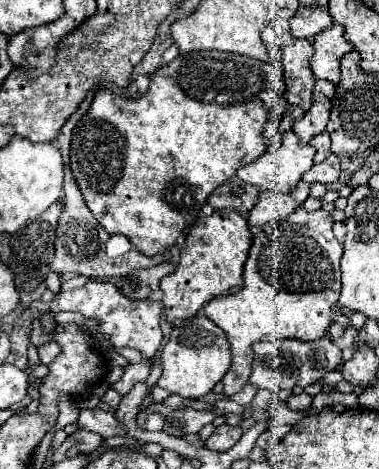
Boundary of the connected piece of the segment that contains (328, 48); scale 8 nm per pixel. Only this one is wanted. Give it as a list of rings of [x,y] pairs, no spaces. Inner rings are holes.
[[[333,23],[329,29],[317,33],[313,37],[313,57],[311,57],[311,71],[315,79],[325,79],[331,83],[339,83],[339,63],[341,57],[353,51],[353,45],[345,41],[341,25]]]

